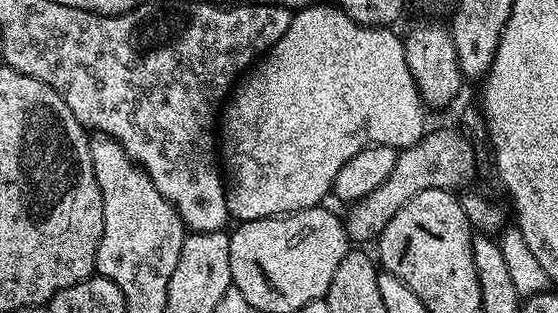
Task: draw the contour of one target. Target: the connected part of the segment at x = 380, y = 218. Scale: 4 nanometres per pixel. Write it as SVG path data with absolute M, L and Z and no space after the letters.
M440 128L437 132L429 131L417 144L403 149L394 162L394 170L390 170L390 178L378 186L378 190L370 190L366 198L355 201L349 207L347 216L343 217L344 229L348 232L349 241L356 246L364 246L367 240L375 241L380 232L414 198L414 194L422 194L422 190L431 188L447 188L457 190L468 184L476 176L476 152L474 144L463 135L455 136L452 132Z

